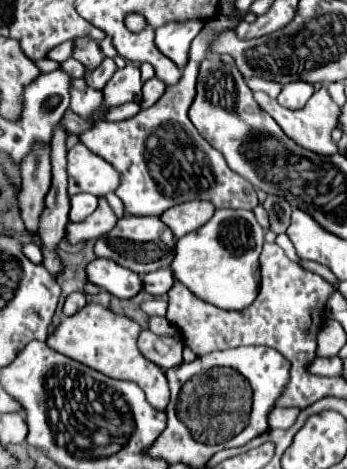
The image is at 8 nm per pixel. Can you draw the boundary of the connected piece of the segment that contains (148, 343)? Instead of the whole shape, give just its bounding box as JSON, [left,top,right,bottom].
[138,329,182,369]

